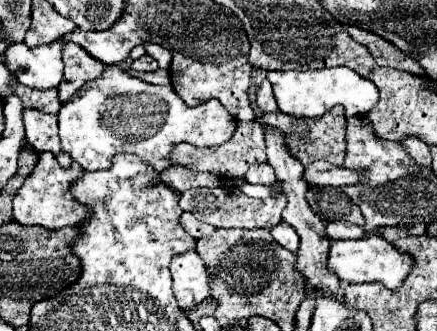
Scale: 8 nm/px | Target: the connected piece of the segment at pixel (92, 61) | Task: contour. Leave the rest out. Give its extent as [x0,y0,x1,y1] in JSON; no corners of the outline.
[59,42,107,104]

